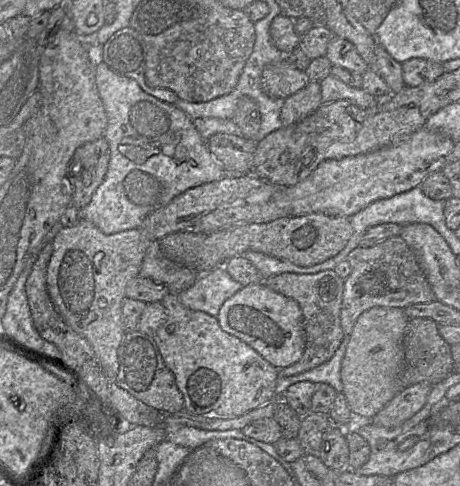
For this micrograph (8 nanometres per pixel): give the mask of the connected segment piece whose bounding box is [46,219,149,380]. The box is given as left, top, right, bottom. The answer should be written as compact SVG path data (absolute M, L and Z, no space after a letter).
M80 219L75 226L62 228L52 244L53 252L46 274L49 297L63 321L90 343L94 359L103 373L110 380L115 380L119 370L118 348L125 335L121 317L125 289L138 276L149 239L140 228L106 235L90 221Z

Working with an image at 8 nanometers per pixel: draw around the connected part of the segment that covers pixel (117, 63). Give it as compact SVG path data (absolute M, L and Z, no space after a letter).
M131 27L115 32L95 50L100 60L115 73L135 80L144 92L169 104L178 101L177 95L166 88L152 88L145 81L145 45L139 33Z

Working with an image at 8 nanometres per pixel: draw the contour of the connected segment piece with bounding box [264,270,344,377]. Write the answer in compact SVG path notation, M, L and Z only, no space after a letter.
M324 270L315 274L282 273L264 279L264 284L273 291L295 300L303 314L304 353L297 363L279 369L279 376L298 375L330 360L344 337L340 324L344 280L333 270Z

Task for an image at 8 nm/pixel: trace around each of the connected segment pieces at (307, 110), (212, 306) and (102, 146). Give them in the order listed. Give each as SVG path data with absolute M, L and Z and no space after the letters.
M310 81L304 88L285 99L280 112L282 127L301 121L316 111L321 104L320 84Z
M219 266L205 274L199 274L195 284L177 297L186 308L216 317L223 303L242 287L223 266Z
M104 137L78 147L68 165L72 204L81 210L103 182L110 160L110 149Z

